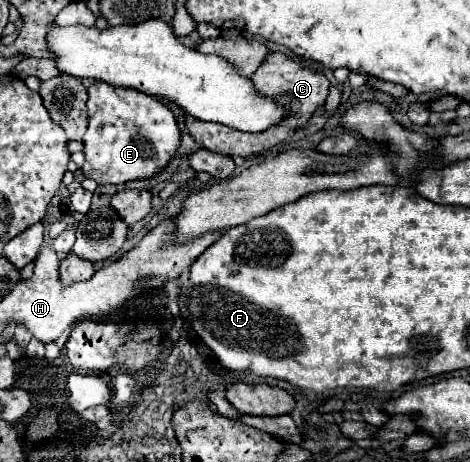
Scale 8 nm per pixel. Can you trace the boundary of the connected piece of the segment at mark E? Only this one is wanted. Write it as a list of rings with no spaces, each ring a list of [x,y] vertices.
[[[94,82],[88,88],[90,126],[84,134],[86,162],[82,172],[98,184],[124,184],[158,176],[180,148],[180,128],[172,110],[156,98]]]

